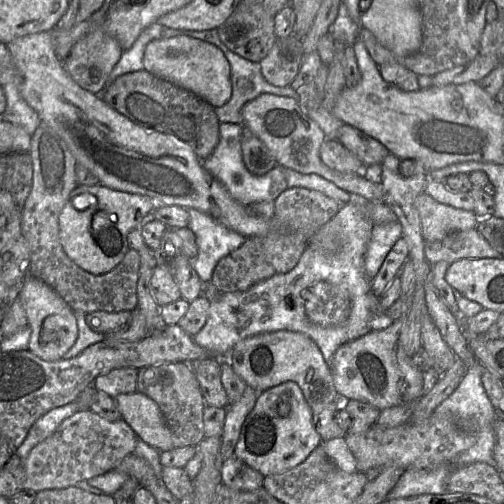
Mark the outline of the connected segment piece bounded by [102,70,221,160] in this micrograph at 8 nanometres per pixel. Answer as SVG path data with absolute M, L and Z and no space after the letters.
M146 70L119 76L106 90L102 99L109 107L136 125L182 140L201 160L208 158L219 142L221 122L214 106L196 94Z

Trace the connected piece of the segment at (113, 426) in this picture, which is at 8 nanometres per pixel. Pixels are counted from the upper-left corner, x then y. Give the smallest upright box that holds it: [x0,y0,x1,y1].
[20,410,136,492]

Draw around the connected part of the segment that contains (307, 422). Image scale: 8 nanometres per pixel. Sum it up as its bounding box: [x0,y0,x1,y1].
[234,381,322,476]

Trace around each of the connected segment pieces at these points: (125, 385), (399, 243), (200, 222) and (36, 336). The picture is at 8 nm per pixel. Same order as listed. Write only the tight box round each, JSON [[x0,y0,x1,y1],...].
[[92,367,138,398],[371,236,408,296],[187,208,247,283],[19,276,77,361]]

